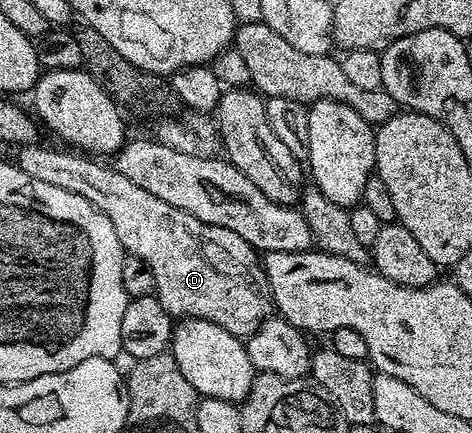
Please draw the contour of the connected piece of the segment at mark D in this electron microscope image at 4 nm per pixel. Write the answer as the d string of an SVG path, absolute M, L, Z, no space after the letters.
M35 144L23 146L17 151L16 164L28 176L36 176L36 180L44 180L44 184L56 184L56 188L68 188L68 192L76 192L76 196L84 196L108 220L112 220L112 228L116 228L116 236L120 240L126 254L136 256L148 264L154 277L154 294L163 308L175 319L203 318L212 324L220 324L228 332L232 332L243 340L255 334L260 324L272 314L270 285L266 282L266 271L263 270L259 251L253 250L244 240L244 236L236 236L223 226L213 226L204 220L196 220L188 212L180 208L172 208L172 204L164 204L164 200L156 200L152 192L144 192L128 180L128 176L120 176L120 172L109 165L101 166L101 161L90 156L83 156L69 149L53 150L50 146Z

